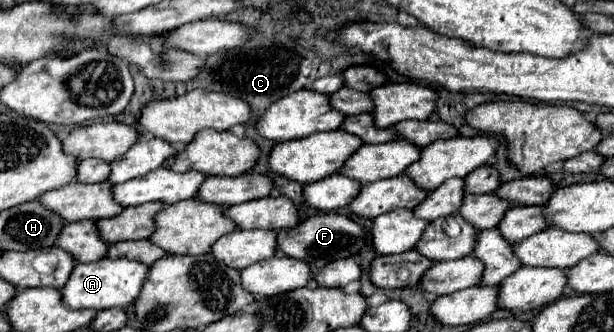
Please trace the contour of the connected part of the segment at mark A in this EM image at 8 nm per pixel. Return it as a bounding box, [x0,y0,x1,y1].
[62,260,148,310]

